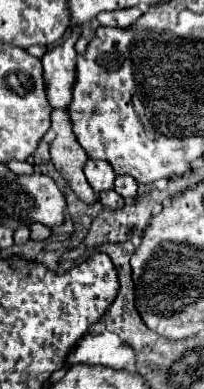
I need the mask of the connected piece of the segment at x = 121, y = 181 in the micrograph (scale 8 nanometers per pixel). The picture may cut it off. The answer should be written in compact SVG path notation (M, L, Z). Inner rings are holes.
M126 175L116 177L114 191L116 191L120 197L124 197L124 199L134 199L134 197L136 197L136 189L138 189L138 185L136 185L136 181L134 181L132 177L126 177Z

